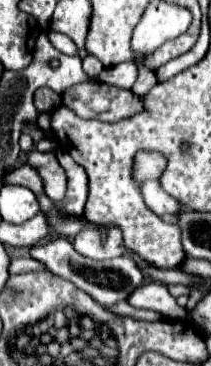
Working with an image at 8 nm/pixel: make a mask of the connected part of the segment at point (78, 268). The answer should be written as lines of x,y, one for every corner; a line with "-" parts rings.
55,237
55,239
47,241
45,245
33,247
31,257
41,261
43,265
47,265
47,269
51,273
55,273
63,279
69,279
75,287
79,287
81,291
91,295
101,305
113,305
117,301
123,301
129,297
129,293
133,293
133,289
137,289
141,285
141,269
129,255
109,259
109,261
93,261
89,257
79,255
67,237

